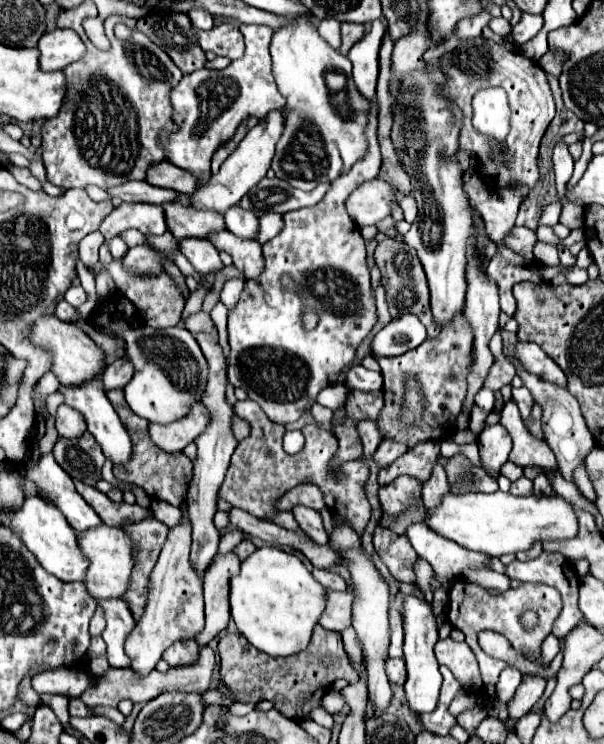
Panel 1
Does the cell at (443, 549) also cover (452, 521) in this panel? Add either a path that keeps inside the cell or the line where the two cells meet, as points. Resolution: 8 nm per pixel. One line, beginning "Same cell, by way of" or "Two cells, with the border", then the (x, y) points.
Two cells, with the border (422, 522), (427, 525), (427, 528), (439, 534), (439, 536), (453, 540), (459, 546), (464, 546), (469, 550), (486, 552), (486, 555), (492, 557)

